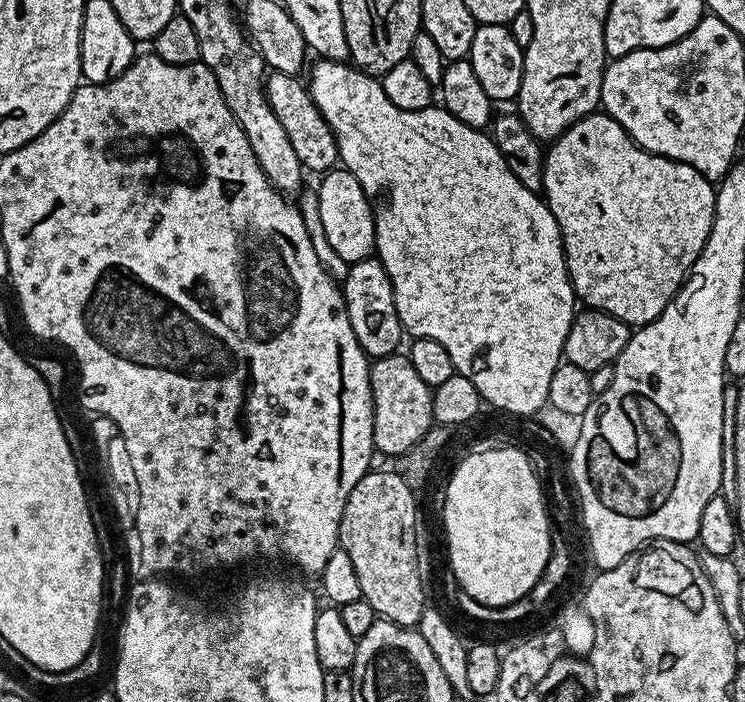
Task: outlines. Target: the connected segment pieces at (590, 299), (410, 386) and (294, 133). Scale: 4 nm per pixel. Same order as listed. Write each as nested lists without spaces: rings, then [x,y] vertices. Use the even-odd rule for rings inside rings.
[[[597,110],[591,112],[589,116],[583,116],[578,122],[574,122],[569,126],[565,132],[563,132],[558,139],[551,141],[547,145],[544,154],[544,190],[542,193],[543,199],[546,201],[548,209],[554,214],[554,218],[558,222],[560,227],[560,237],[564,239],[564,260],[568,263],[568,277],[572,279],[572,289],[575,290],[577,297],[587,307],[596,308],[600,312],[605,312],[610,314],[614,318],[618,318],[622,322],[626,322],[630,326],[643,326],[656,320],[658,314],[662,314],[662,310],[672,301],[673,296],[680,291],[680,285],[684,283],[686,277],[692,271],[692,263],[700,257],[702,254],[702,246],[706,246],[706,238],[710,234],[710,226],[712,225],[712,219],[714,218],[714,202],[716,201],[716,188],[714,187],[713,181],[708,180],[704,175],[698,170],[694,170],[689,164],[683,164],[677,160],[671,160],[665,156],[655,156],[652,152],[647,152],[646,149],[637,146],[634,141],[630,138],[630,134],[626,134],[626,130],[617,120],[610,118],[608,113],[603,110]]]
[[[407,355],[378,356],[368,369],[372,387],[372,417],[374,418],[374,448],[389,458],[400,456],[414,446],[434,427],[432,419],[432,389],[422,382],[418,370]]]
[[[269,71],[264,84],[264,92],[270,102],[270,110],[274,110],[278,122],[286,126],[286,134],[290,134],[290,146],[298,154],[298,162],[303,164],[309,173],[323,174],[337,167],[340,155],[334,134],[322,118],[314,98],[308,93],[308,85],[299,75],[291,76],[276,71]]]

